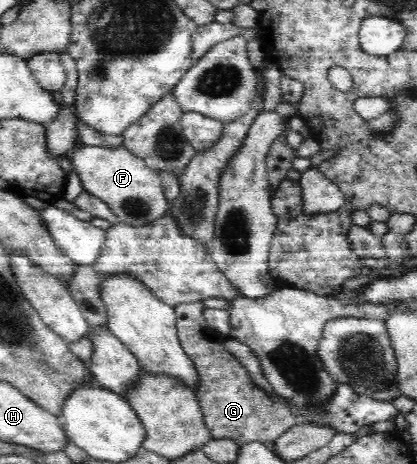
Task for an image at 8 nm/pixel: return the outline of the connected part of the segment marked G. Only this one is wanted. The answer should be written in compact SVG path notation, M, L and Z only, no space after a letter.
M186 303L175 306L177 332L184 352L194 361L200 377L199 388L194 390L204 413L204 423L214 439L230 439L239 445L248 443L272 443L284 432L300 422L292 411L272 399L264 388L258 386L244 367L224 346L226 337L208 335L210 327L204 319L205 306Z

